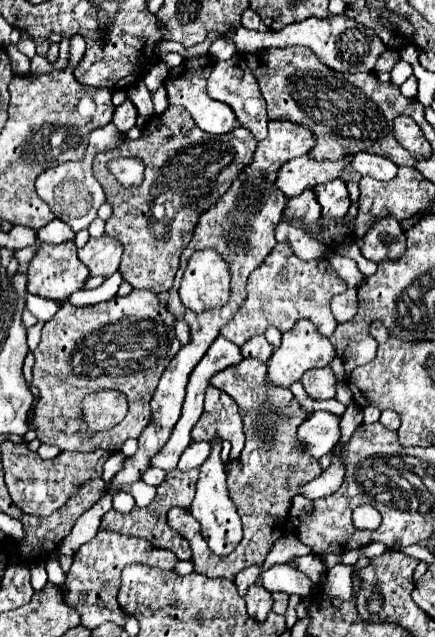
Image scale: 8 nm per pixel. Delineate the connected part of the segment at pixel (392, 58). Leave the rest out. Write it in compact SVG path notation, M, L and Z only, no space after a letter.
M384 51L384 53L378 57L378 61L376 61L376 73L382 73L382 71L390 73L392 67L394 67L398 61L400 61L400 53L398 53L398 51Z

